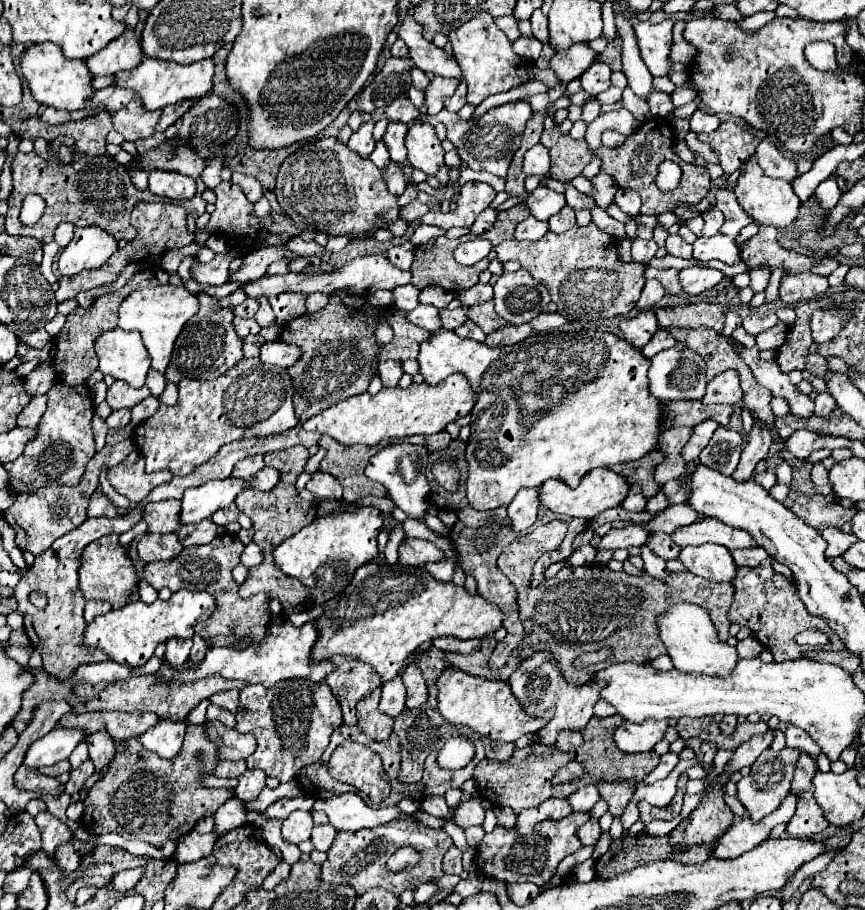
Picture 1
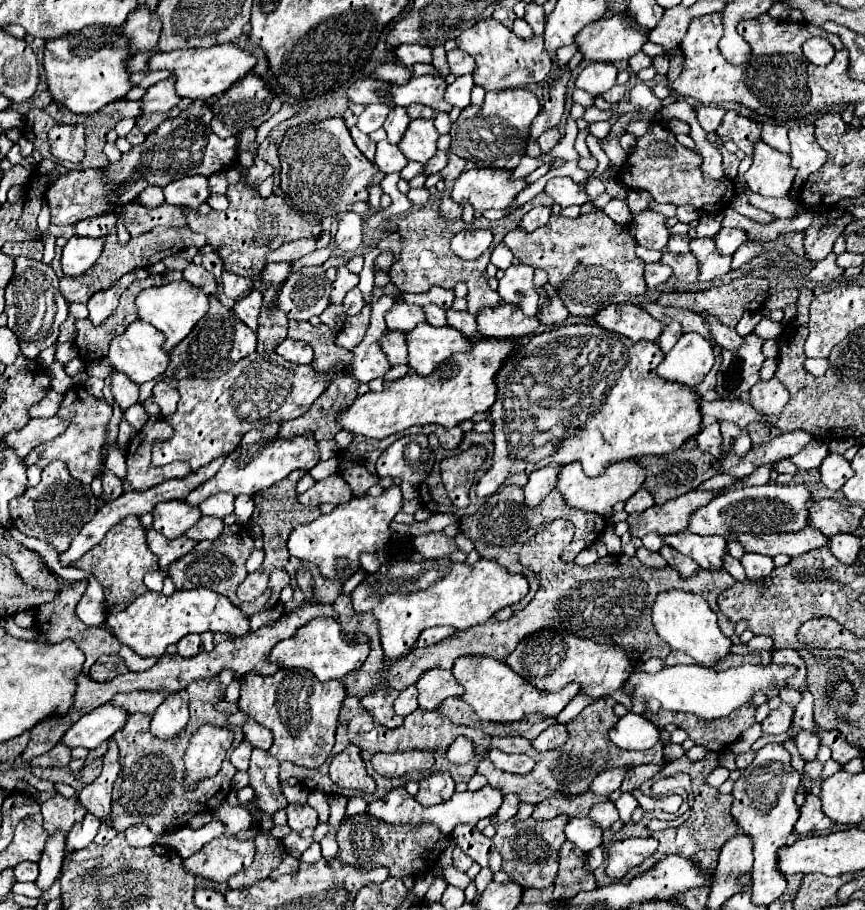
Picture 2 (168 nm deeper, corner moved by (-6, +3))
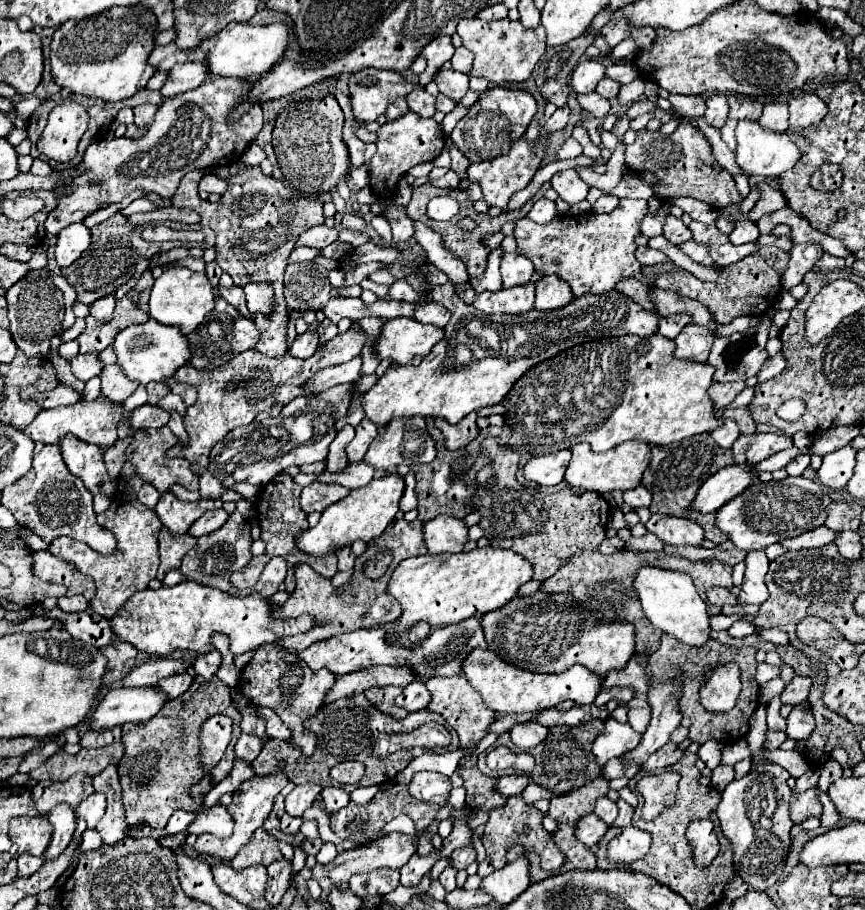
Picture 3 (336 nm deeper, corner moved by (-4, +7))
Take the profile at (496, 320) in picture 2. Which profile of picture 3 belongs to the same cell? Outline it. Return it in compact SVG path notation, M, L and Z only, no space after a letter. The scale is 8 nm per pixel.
M534 282L498 292L480 292L476 294L474 306L484 314L524 314L534 308L534 292Z

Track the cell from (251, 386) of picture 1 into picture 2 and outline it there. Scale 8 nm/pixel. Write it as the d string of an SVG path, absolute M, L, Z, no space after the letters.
M254 352L246 358L242 358L240 362L236 362L224 376L220 376L216 380L184 378L184 380L180 380L180 386L178 386L178 392L180 392L178 410L170 416L164 416L164 420L174 428L174 436L164 442L154 442L152 466L164 466L174 460L184 460L192 466L192 470L198 470L200 466L212 462L214 458L236 450L242 436L246 432L250 432L252 428L262 430L264 426L268 426L272 422L282 424L282 422L300 418L310 408L310 404L324 392L328 382L330 382L330 376L320 376L314 372L312 366L292 364L274 352L266 352L266 354Z

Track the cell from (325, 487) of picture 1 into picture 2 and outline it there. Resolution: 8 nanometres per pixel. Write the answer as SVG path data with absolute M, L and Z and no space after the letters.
M332 474L320 482L316 482L308 492L300 494L298 500L302 504L308 504L308 506L320 506L324 502L330 502L330 504L344 504L352 498L352 492L350 492L350 486L338 476L338 474Z

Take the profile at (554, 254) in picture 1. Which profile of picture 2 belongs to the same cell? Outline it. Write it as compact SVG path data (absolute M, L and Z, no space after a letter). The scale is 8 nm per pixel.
M600 208L574 220L552 214L548 224L532 234L520 228L508 232L504 244L522 264L548 272L550 284L556 286L572 316L596 316L604 306L624 304L646 292L644 262L634 254L636 240L630 236L628 226L616 224Z

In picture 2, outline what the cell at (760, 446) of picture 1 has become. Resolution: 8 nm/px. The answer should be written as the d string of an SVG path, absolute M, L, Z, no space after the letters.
M772 378L770 382L758 382L750 390L750 404L766 416L766 424L780 416L780 410L786 406L786 402L788 390L776 378Z

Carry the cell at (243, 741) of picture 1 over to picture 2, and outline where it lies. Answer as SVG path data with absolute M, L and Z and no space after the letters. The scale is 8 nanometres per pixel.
M246 718L244 724L242 724L242 730L244 730L244 742L248 742L250 746L260 748L260 750L268 750L270 748L272 732L266 730L264 726L260 726L256 720Z

